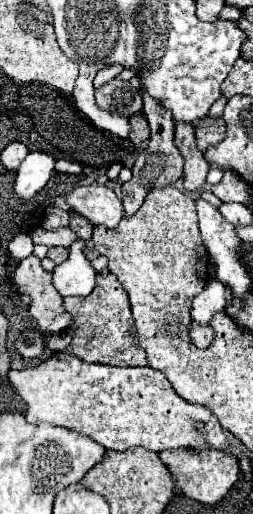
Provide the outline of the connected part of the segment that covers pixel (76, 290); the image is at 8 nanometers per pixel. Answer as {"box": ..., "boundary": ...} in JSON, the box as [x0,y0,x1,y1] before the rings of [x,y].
{"box":[54,244,96,296],"boundary":[[[74,244],[74,256],[54,268],[54,286],[62,296],[88,296],[94,290],[94,280],[96,272],[80,244]]]}

